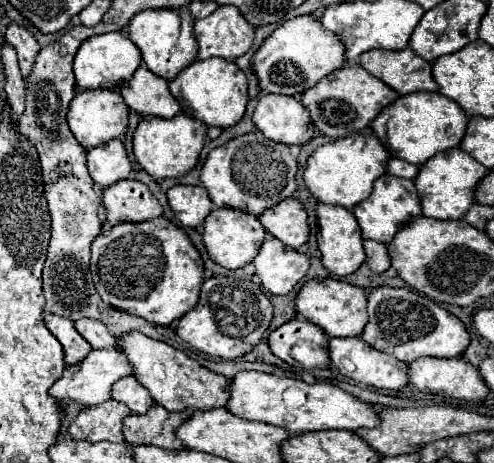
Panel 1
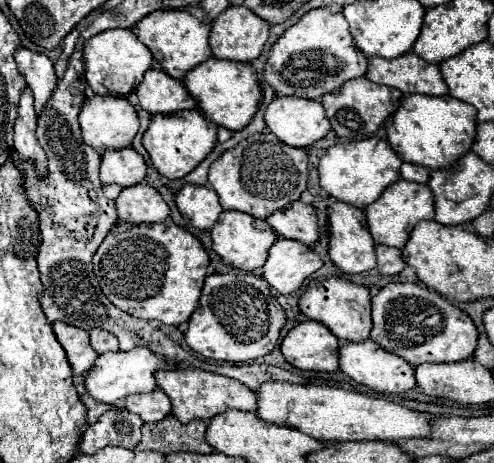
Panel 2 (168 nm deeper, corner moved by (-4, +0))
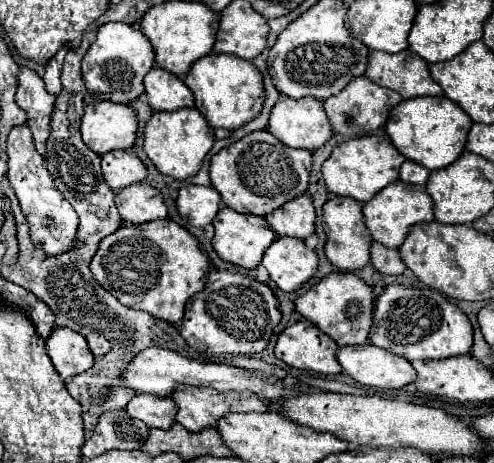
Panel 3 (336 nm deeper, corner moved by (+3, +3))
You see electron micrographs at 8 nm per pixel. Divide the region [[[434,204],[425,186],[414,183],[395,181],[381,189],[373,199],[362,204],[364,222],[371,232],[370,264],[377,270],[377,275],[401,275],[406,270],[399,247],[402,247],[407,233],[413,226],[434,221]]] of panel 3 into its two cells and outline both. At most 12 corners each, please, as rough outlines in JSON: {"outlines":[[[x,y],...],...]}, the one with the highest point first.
{"outlines":[[[400,180],[362,204],[372,240],[395,250],[434,221],[425,186]],[[375,240],[370,264],[379,276],[398,276],[406,270],[399,250]]]}

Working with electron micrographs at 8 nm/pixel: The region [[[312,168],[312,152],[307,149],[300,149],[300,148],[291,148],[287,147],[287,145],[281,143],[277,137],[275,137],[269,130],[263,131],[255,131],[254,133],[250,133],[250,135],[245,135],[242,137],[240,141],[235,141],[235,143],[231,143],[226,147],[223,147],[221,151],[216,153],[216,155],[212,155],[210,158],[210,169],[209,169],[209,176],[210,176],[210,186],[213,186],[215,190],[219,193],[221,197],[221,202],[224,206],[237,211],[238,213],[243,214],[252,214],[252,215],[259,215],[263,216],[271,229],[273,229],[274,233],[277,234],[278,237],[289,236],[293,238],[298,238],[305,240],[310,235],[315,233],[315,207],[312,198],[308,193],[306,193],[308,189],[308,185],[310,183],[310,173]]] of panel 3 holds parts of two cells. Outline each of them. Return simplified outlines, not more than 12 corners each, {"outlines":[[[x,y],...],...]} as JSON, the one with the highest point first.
{"outlines":[[[255,131],[210,158],[224,206],[266,217],[304,193],[312,152]],[[305,192],[264,218],[278,237],[315,233]]]}

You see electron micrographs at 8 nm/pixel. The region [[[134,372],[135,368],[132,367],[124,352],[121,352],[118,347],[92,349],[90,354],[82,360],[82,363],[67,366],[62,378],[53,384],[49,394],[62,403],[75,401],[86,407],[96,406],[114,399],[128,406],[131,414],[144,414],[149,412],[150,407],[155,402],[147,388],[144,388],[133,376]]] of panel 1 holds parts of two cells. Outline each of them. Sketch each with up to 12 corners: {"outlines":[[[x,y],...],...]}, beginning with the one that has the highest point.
{"outlines":[[[118,347],[92,349],[67,366],[49,394],[86,407],[111,400],[133,376]],[[135,376],[112,386],[111,399],[144,414],[152,395]]]}

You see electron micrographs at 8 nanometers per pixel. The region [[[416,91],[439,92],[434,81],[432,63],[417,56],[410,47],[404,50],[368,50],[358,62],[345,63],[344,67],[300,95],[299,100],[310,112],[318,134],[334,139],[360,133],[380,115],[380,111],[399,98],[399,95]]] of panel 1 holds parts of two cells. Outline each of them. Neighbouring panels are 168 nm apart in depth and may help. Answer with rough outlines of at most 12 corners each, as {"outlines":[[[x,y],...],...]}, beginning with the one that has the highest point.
{"outlines":[[[368,50],[361,68],[398,95],[439,92],[432,63],[404,50]],[[347,61],[298,98],[318,134],[370,126],[396,90]]]}

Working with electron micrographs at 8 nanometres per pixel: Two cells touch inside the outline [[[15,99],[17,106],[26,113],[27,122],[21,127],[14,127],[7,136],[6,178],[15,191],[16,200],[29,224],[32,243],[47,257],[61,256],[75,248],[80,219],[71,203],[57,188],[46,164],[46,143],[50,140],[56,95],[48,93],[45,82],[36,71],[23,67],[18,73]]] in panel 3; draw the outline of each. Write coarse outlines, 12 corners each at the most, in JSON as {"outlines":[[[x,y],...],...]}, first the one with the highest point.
{"outlines":[[[36,71],[18,73],[15,99],[46,158],[56,95]],[[27,124],[9,132],[6,178],[47,257],[76,246],[80,219]]]}

